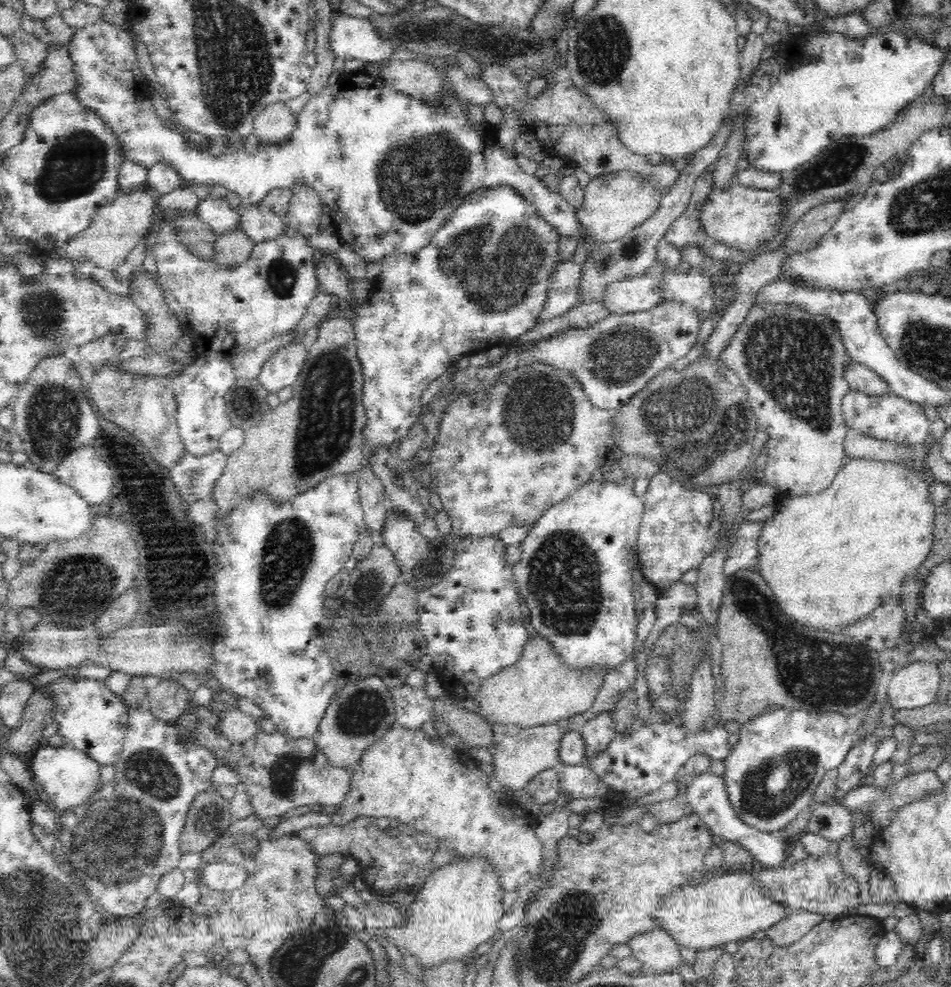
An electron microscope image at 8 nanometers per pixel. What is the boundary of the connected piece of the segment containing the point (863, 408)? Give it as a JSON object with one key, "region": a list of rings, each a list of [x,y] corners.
{"region":[[[888,386],[878,393],[849,388],[843,398],[841,409],[848,430],[862,432],[872,438],[906,443],[906,445],[919,444],[930,439],[932,421],[926,416],[924,407],[892,393]]]}

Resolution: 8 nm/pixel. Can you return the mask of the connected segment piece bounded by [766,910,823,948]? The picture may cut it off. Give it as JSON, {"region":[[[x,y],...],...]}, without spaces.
{"region":[[[807,910],[793,911],[780,923],[766,931],[766,938],[772,945],[782,948],[791,945],[793,942],[802,940],[804,936],[823,918],[818,913]]]}

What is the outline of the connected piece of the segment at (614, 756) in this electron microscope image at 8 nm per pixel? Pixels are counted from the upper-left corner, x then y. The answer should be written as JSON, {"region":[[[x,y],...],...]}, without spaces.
{"region":[[[640,721],[636,726],[624,735],[616,735],[609,750],[604,755],[598,755],[593,762],[587,762],[601,776],[606,783],[614,787],[614,792],[609,801],[619,803],[620,801],[632,801],[643,797],[664,784],[670,782],[682,769],[682,764],[692,754],[705,754],[711,760],[722,760],[731,750],[728,737],[731,735],[724,725],[716,725],[712,722],[709,731],[690,731],[684,726],[677,724],[658,724],[650,728],[643,728]]]}

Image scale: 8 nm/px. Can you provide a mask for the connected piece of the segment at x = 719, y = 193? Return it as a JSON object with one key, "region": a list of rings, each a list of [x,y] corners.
{"region":[[[728,185],[727,188],[712,188],[711,194],[705,199],[701,207],[700,219],[701,228],[709,238],[716,239],[721,245],[746,250],[752,249],[762,242],[771,240],[775,232],[774,222],[778,221],[779,195],[776,191],[757,190],[743,185]]]}

